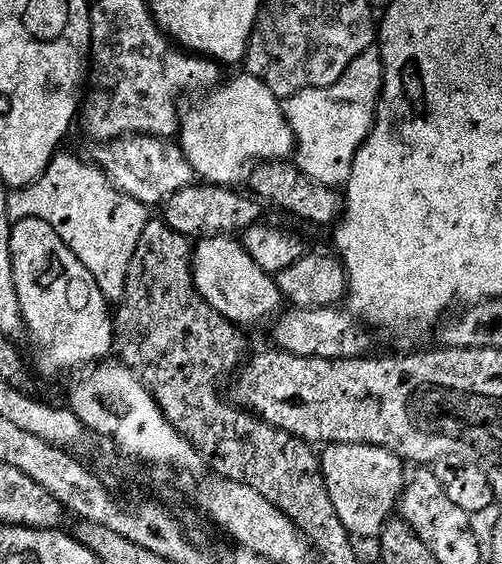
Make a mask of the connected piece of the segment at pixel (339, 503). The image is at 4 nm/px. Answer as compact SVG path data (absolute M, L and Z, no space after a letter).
M339 442L327 445L323 450L326 451L321 451L320 454L322 475L326 481L328 496L332 496L332 504L336 508L340 524L344 524L346 531L355 539L377 539L400 506L402 491L408 481L407 471L402 471L403 459L398 458L390 450L379 446L364 446L360 442Z

